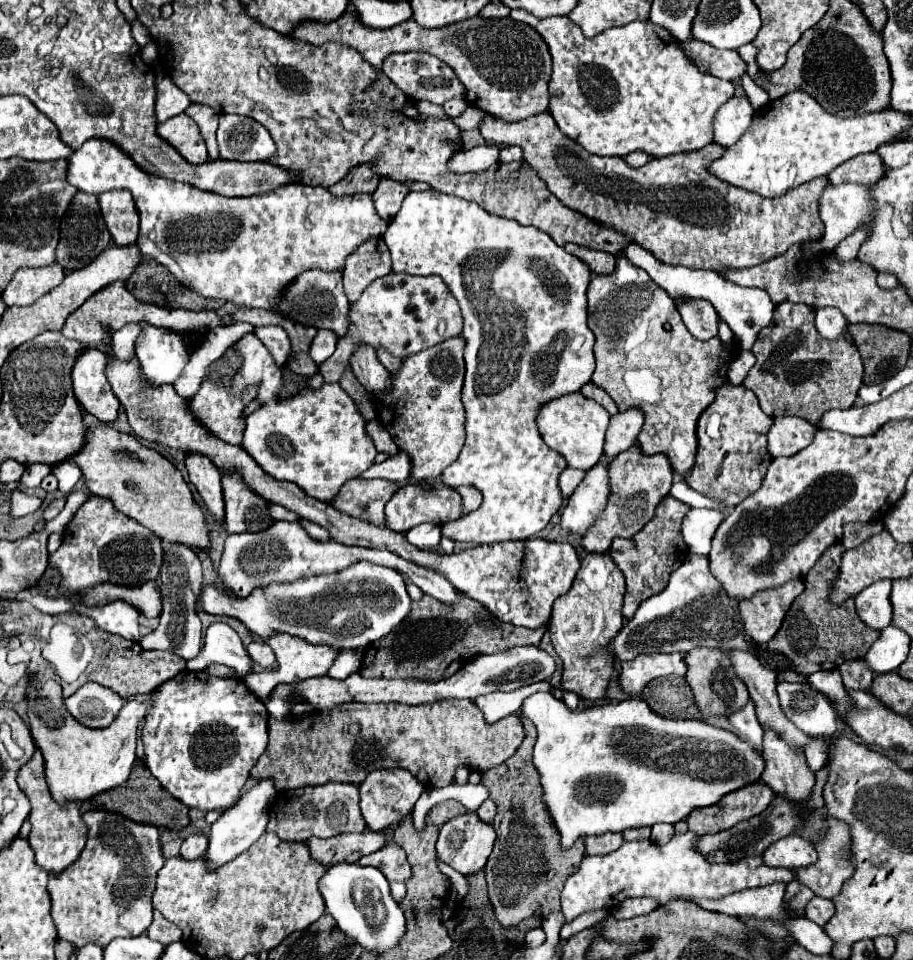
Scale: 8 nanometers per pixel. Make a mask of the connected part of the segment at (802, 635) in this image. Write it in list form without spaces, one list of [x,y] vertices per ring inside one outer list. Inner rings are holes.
[[[836,543],[830,549],[826,549],[826,553],[822,553],[818,563],[806,575],[804,593],[792,603],[780,631],[766,645],[770,653],[786,657],[794,667],[794,671],[800,671],[804,675],[812,675],[824,669],[838,669],[844,661],[862,659],[880,635],[876,629],[870,629],[866,623],[860,621],[860,617],[854,611],[852,597],[848,599],[848,603],[842,605],[830,603],[830,581],[838,579],[842,553],[844,553],[842,543]],[[812,623],[822,623],[822,625],[812,627]]]

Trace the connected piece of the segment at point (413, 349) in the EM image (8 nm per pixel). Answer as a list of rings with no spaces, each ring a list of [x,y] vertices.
[[[388,273],[386,277],[378,277],[366,287],[366,293],[362,293],[362,297],[350,305],[348,319],[348,333],[338,339],[334,355],[320,365],[320,373],[326,383],[338,383],[342,379],[342,375],[350,369],[350,357],[362,345],[370,345],[376,351],[382,347],[390,355],[404,359],[462,333],[460,305],[438,275],[416,277]]]

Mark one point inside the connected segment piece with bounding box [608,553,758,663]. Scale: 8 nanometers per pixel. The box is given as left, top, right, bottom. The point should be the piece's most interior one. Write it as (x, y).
(693, 611)

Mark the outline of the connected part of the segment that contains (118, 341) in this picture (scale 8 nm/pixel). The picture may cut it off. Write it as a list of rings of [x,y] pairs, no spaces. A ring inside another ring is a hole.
[[[136,323],[124,325],[122,329],[118,329],[112,337],[112,347],[118,359],[130,359],[134,355],[134,343],[136,343],[136,335],[140,333],[140,327]]]

